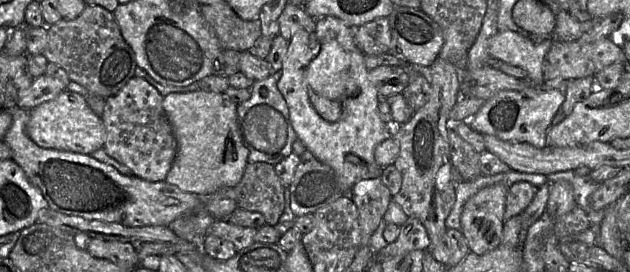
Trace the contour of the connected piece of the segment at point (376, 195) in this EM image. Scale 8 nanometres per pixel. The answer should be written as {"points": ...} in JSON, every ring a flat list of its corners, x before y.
{"points":[[379,177,357,179,349,195,359,214,360,247,369,246,372,234,384,218,392,194]]}

